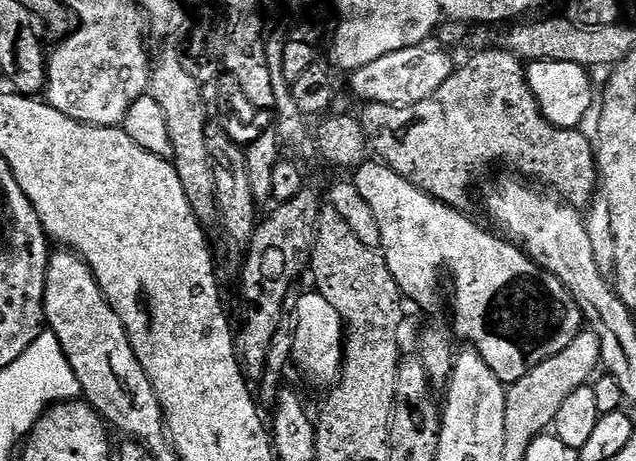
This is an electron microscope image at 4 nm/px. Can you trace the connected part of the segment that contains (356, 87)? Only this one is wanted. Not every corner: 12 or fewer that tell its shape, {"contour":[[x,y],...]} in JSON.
{"contour":[[407,46],[351,71],[365,103],[435,98],[454,63]]}

